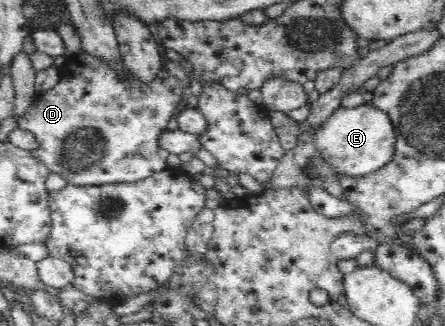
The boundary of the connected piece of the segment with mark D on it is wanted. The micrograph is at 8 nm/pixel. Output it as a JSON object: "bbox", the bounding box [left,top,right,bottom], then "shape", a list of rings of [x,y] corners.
{"bbox":[18,52,186,184],"shape":[[[75,52],[72,57],[68,57],[65,61],[65,65],[60,70],[60,81],[51,87],[48,91],[39,93],[34,101],[30,104],[30,107],[21,118],[18,118],[18,127],[34,133],[40,147],[36,150],[30,150],[32,154],[42,159],[42,162],[50,168],[50,171],[58,172],[68,180],[70,184],[105,184],[105,183],[134,183],[141,179],[150,177],[154,172],[165,170],[168,165],[166,160],[162,159],[159,153],[159,145],[157,137],[160,132],[163,132],[168,125],[168,121],[172,119],[172,115],[176,113],[176,107],[181,100],[182,89],[185,88],[186,83],[180,74],[168,64],[158,73],[158,77],[152,81],[152,83],[140,83],[130,77],[130,83],[123,83],[118,81],[115,71],[108,68],[108,64],[104,64],[101,60],[90,55],[89,53]]]}

